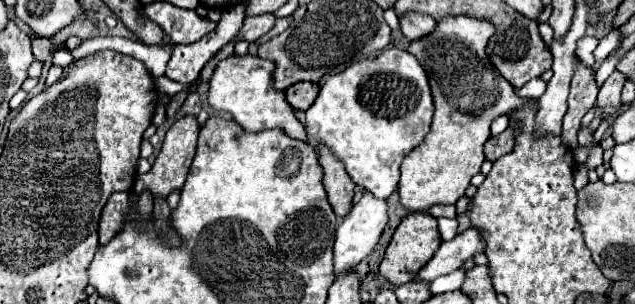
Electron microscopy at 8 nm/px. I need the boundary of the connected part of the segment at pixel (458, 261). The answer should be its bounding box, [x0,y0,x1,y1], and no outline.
[414,228,484,282]

